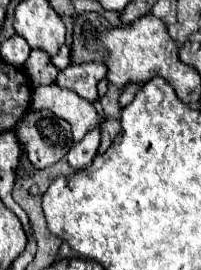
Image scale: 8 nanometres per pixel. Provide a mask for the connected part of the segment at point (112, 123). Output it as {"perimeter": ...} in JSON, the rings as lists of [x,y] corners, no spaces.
{"perimeter":[[[106,118],[102,124],[100,124],[100,136],[102,136],[102,144],[100,148],[106,148],[114,142],[114,134],[116,130],[120,130],[120,124],[116,118]]]}

